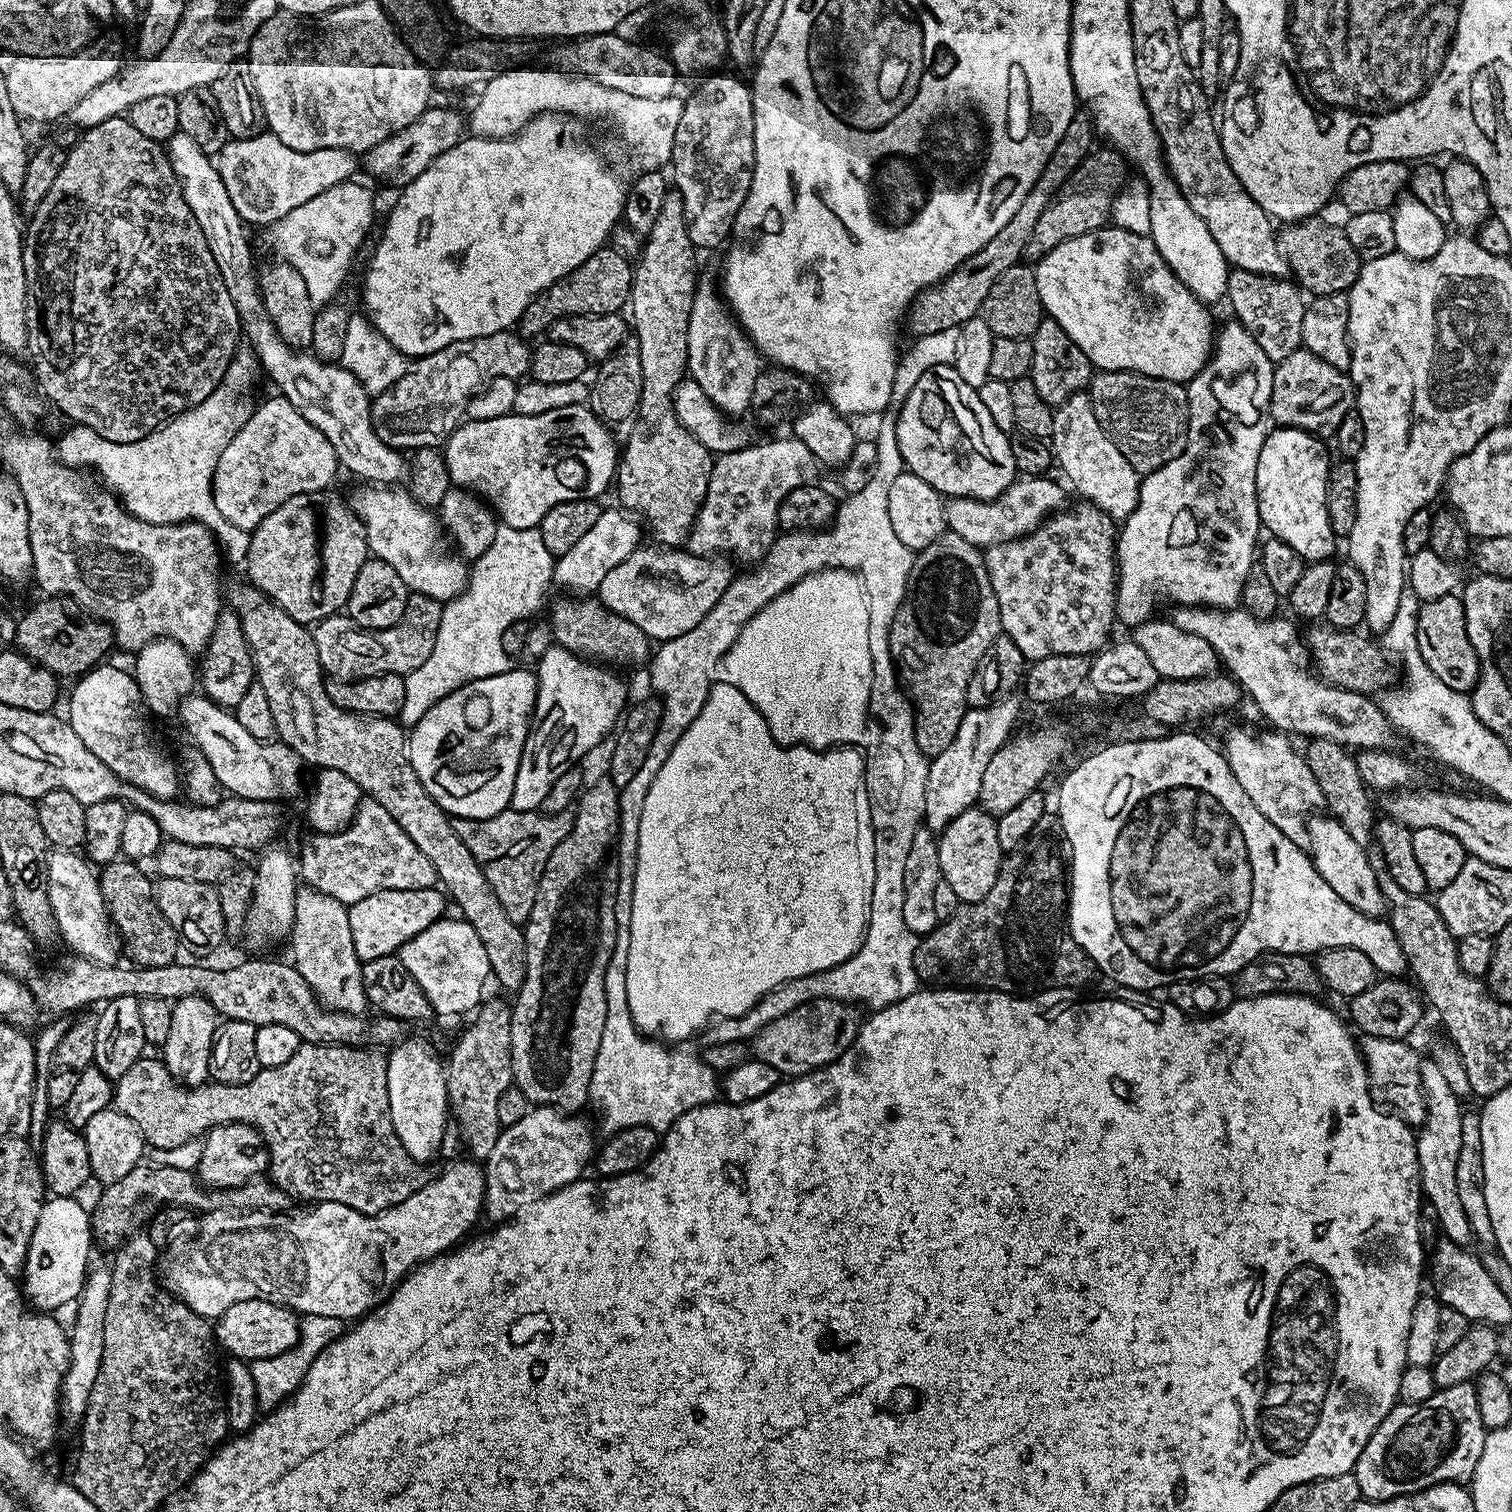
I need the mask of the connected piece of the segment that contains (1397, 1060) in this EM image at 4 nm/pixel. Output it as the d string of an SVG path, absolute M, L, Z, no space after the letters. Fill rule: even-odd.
M1361 1035L1358 1047L1368 1071L1368 1087L1371 1088L1373 1097L1407 1124L1413 1126L1423 1124L1426 1116L1426 1098L1420 1073L1422 1056L1419 1056L1408 1042L1390 1038Z

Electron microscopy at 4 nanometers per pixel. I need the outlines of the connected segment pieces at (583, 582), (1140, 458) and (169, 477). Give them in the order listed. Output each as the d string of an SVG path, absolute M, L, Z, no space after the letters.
M605 507L600 513L598 522L594 522L594 526L590 526L588 533L555 561L555 583L569 588L572 591L569 593L595 593L600 587L602 578L606 578L606 574L610 574L610 570L614 570L614 566L618 566L618 562L626 562L626 558L630 558L633 550L641 547L641 525L639 523L636 523L637 525L620 524L621 509L616 508Z
M1097 371L1090 381L1090 395L1094 406L1094 418L1102 426L1104 433L1122 450L1126 462L1134 470L1147 474L1158 470L1166 462L1178 458L1188 441L1188 390L1183 384L1169 380L1159 380L1153 376L1143 376L1137 372Z
M248 350L237 351L222 382L212 391L210 398L206 398L200 404L195 404L193 408L187 408L178 416L173 416L167 424L160 425L150 435L129 444L123 444L110 442L94 434L94 430L76 426L71 429L73 432L68 432L61 438L60 444L58 440L58 458L69 466L93 468L105 480L103 483L119 497L124 507L139 520L145 520L151 524L178 524L188 521L205 524L216 537L223 559L227 563L229 560L232 564L243 565L247 561L250 550L249 529L234 526L226 522L226 518L222 518L222 510L218 510L212 493L212 479L216 473L220 455L226 450L226 446L234 436L242 430L242 426L252 417L254 404L244 400L244 395L251 390L252 383L256 380L256 372L258 373L256 356Z

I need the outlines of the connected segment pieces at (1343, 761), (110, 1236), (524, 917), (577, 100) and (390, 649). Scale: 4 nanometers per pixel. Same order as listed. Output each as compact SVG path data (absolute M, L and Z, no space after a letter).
M1312 738L1307 744L1306 759L1322 790L1327 811L1339 820L1340 825L1350 834L1350 838L1354 838L1354 842L1367 845L1374 836L1374 815L1372 816L1372 800L1368 797L1370 792L1358 774L1355 755L1343 744L1336 744L1332 740Z
M155 1165L137 1166L126 1174L126 1178L118 1178L118 1182L103 1185L100 1197L96 1200L96 1205L90 1208L90 1236L109 1250L115 1250L132 1235L137 1226L147 1225L149 1220L167 1205L181 1205L185 1209L204 1208L203 1210L267 1210L270 1212L282 1212L289 1207L290 1197L287 1192L277 1188L268 1178L248 1179L244 1185L237 1188L226 1188L222 1190L209 1190L197 1179L195 1171L174 1169L172 1166Z
M575 807L562 810L553 816L546 816L539 810L505 810L485 820L453 819L452 828L458 838L466 842L466 850L470 850L470 854L474 854L476 861L482 865L486 882L490 882L510 922L523 926L528 923L530 910L534 910L534 898L538 894L542 870L546 870L546 862L550 854L554 854L554 846L558 846L558 842L562 842L562 838L570 834L575 817Z
M512 66L497 71L495 78L479 89L480 97L472 108L472 117L469 115L466 120L472 136L490 140L511 138L524 131L535 116L545 114L563 114L573 118L601 116L616 127L621 142L632 148L639 169L645 172L660 170L671 161L674 134L678 131L678 121L684 109L683 95L673 94L658 101L634 98L633 95L600 86L585 76L532 67L536 66Z
M417 592L411 593L406 602L404 617L397 624L388 628L386 650L382 652L382 646L378 646L378 648L374 648L374 652L370 648L368 654L352 652L356 648L356 642L352 638L348 642L340 640L340 636L346 634L346 630L352 629L353 626L338 626L338 614L328 616L311 629L314 646L318 646L318 662L324 667L325 673L334 680L360 680L363 676L377 676L391 672L404 676L415 670L416 667L422 666L422 662L430 657L442 614L441 601Z

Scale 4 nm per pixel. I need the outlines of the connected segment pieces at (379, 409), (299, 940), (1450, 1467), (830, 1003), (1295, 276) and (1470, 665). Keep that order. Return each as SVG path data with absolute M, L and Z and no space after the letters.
M509 330L489 336L478 334L472 340L454 342L434 354L419 357L398 382L372 400L372 425L382 442L401 450L443 445L460 427L468 403L485 383L480 364L512 364L513 375L527 375L532 366L532 348L525 337Z
M307 886L299 887L295 896L295 920L288 936L292 942L290 958L325 1007L361 1015L366 1012L369 1002L362 986L363 963L354 950L348 909L328 894Z
M1471 1383L1441 1388L1430 1398L1426 1398L1426 1402L1397 1402L1388 1411L1386 1418L1382 1418L1356 1463L1354 1475L1360 1487L1360 1495L1366 1500L1393 1500L1399 1496L1421 1492L1435 1484L1471 1481L1478 1466L1478 1458L1482 1458L1485 1435L1482 1414L1478 1414L1476 1389Z
M818 998L774 1018L750 1040L755 1059L774 1066L781 1077L804 1076L834 1062L854 1042L858 1031L857 1009L843 1000Z
M1317 214L1307 216L1304 220L1285 223L1278 232L1280 253L1286 258L1291 279L1305 293L1312 296L1347 293L1358 278L1362 261L1358 250L1350 246L1350 238L1346 238L1343 227L1339 223L1331 224L1322 217Z
M1459 595L1423 601L1416 616L1414 639L1422 654L1422 662L1430 666L1438 682L1446 682L1446 686L1455 692L1471 693L1480 677L1480 663L1464 625L1464 601Z

